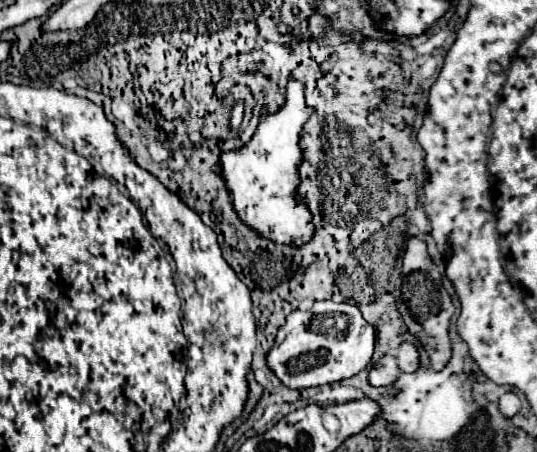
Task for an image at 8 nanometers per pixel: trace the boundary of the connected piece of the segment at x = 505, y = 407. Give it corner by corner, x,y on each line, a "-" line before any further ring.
505,393
501,399
499,399
499,411
505,415
505,417
513,417
517,411
519,411
521,403
519,403
519,397
515,393

